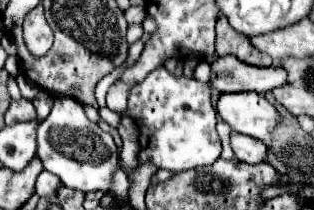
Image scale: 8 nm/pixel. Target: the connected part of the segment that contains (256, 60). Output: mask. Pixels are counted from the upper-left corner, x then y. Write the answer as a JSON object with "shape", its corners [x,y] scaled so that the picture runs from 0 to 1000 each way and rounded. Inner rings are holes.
{"shape":[[[717,76],[691,95],[691,267],[742,257],[799,314],[863,314],[863,276],[793,210],[793,181],[742,143]]]}

